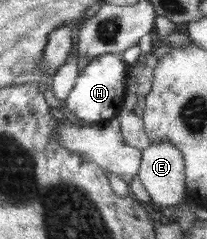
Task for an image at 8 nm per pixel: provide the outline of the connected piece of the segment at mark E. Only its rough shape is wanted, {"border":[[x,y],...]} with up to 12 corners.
{"border":[[161,139],[141,150],[137,179],[167,211],[185,199],[183,157]]}

